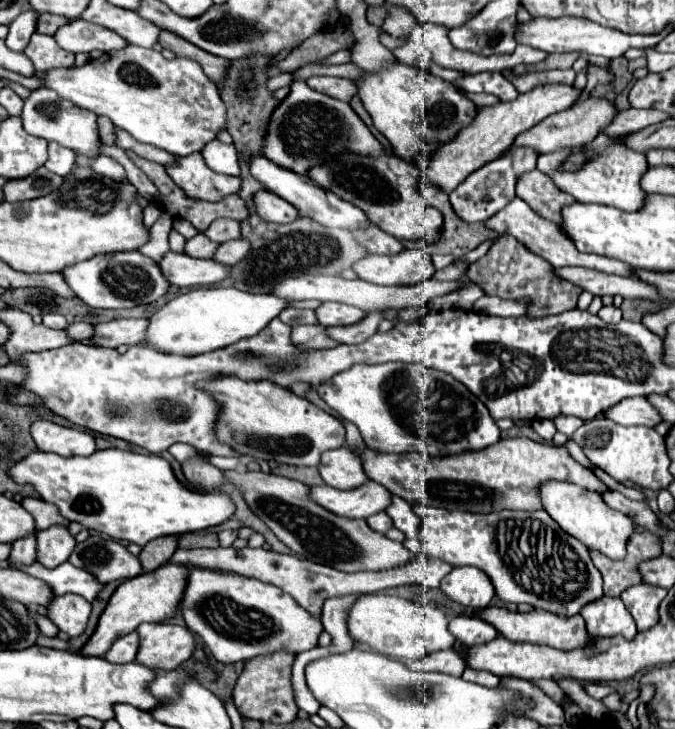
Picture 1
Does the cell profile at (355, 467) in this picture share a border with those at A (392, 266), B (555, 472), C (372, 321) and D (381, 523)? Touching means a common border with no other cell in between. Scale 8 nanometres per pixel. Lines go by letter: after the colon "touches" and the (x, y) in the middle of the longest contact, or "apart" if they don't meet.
A: apart
B: touches (362, 465)
C: apart
D: apart

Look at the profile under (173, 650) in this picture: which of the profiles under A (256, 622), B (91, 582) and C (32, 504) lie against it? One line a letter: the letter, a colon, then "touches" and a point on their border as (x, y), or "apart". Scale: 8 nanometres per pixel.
A: touches (189, 630)
B: apart
C: apart

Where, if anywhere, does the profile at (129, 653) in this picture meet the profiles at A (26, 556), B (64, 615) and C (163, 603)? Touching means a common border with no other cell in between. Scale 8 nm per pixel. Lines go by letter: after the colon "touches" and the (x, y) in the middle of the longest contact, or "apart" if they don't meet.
A: apart
B: apart
C: touches (116, 640)

